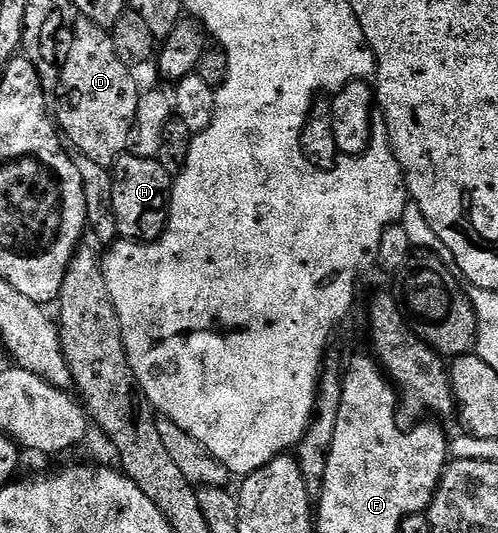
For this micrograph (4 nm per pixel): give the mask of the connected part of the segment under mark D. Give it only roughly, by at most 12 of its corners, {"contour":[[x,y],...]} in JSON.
{"contour":[[76,21],[57,126],[93,164],[132,145],[141,86],[104,27]]}

